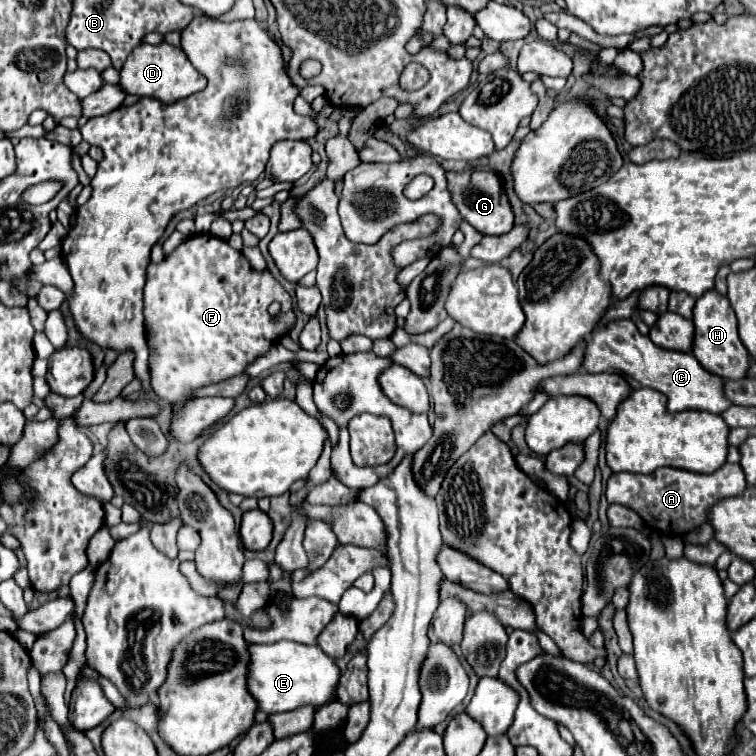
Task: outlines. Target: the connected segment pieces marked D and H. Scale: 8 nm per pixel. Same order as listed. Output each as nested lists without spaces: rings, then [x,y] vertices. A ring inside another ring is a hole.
[[[166,42],[158,46],[140,44],[138,48],[134,48],[134,52],[128,56],[128,60],[120,70],[120,88],[122,92],[132,96],[140,96],[140,98],[148,96],[164,104],[174,104],[176,100],[182,100],[194,92],[204,90],[206,78],[188,62],[182,48],[170,46]]]
[[[716,290],[704,292],[694,306],[694,346],[692,354],[694,358],[706,368],[710,374],[716,374],[724,380],[740,380],[748,372],[748,350],[742,344],[738,336],[738,324],[736,324],[736,314],[728,302],[726,296],[718,294]],[[732,366],[732,368],[730,368]]]

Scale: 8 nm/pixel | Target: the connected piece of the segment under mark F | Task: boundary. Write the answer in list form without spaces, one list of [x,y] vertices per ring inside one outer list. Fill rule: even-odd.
[[[210,234],[192,236],[180,244],[174,254],[164,258],[160,264],[148,266],[148,280],[144,286],[144,316],[150,328],[150,376],[152,390],[160,400],[180,402],[192,390],[208,384],[216,384],[230,376],[238,376],[244,368],[268,352],[276,340],[290,332],[296,318],[288,292],[272,278],[270,272],[256,272],[242,252],[234,250],[226,240]],[[278,300],[282,312],[278,318],[268,314],[268,306]]]

